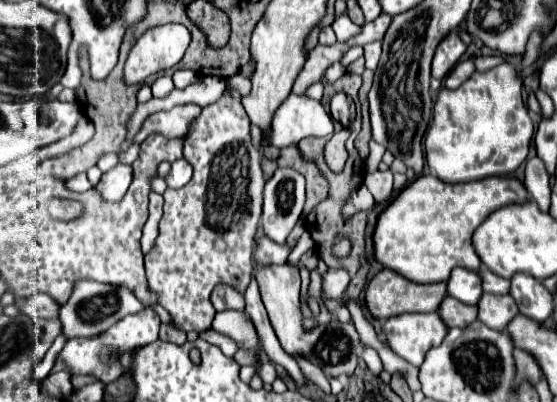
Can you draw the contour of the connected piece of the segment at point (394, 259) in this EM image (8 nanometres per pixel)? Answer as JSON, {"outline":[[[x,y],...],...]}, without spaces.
{"outline":[[[422,175],[412,185],[408,185],[394,203],[388,205],[388,209],[378,217],[376,229],[374,229],[374,257],[384,267],[394,269],[396,273],[408,277],[414,283],[438,283],[448,281],[454,267],[466,267],[472,271],[478,271],[482,261],[472,245],[472,233],[476,227],[496,209],[514,205],[514,203],[526,203],[530,199],[524,183],[518,177],[488,177],[480,181],[468,181],[468,183],[444,183],[436,179],[434,175]]]}

